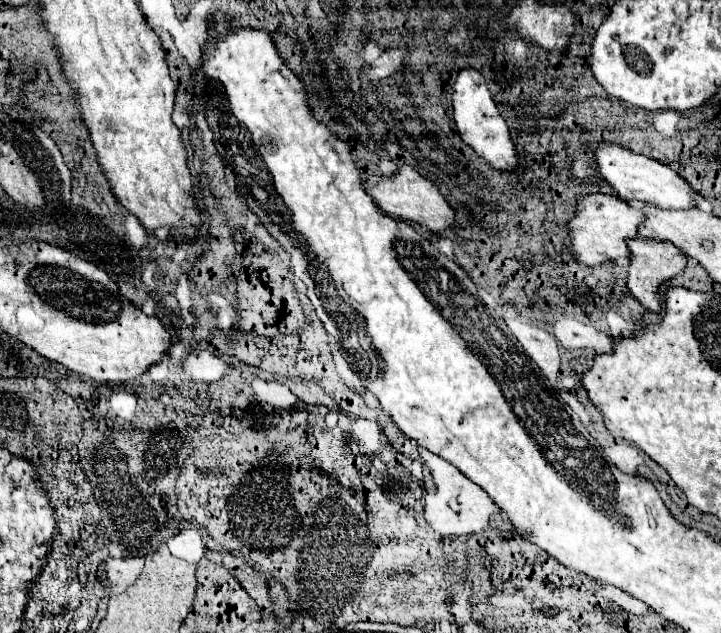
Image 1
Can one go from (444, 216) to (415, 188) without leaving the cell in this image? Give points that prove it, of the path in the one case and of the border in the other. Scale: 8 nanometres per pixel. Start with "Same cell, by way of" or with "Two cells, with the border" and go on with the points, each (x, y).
Same cell, by way of (432, 200)

